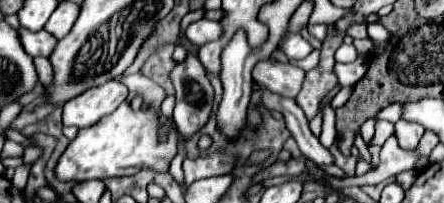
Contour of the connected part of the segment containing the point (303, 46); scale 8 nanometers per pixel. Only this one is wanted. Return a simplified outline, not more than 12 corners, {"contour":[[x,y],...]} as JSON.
{"contour":[[287,34],[279,46],[287,58],[305,58],[311,44],[299,34]]}

